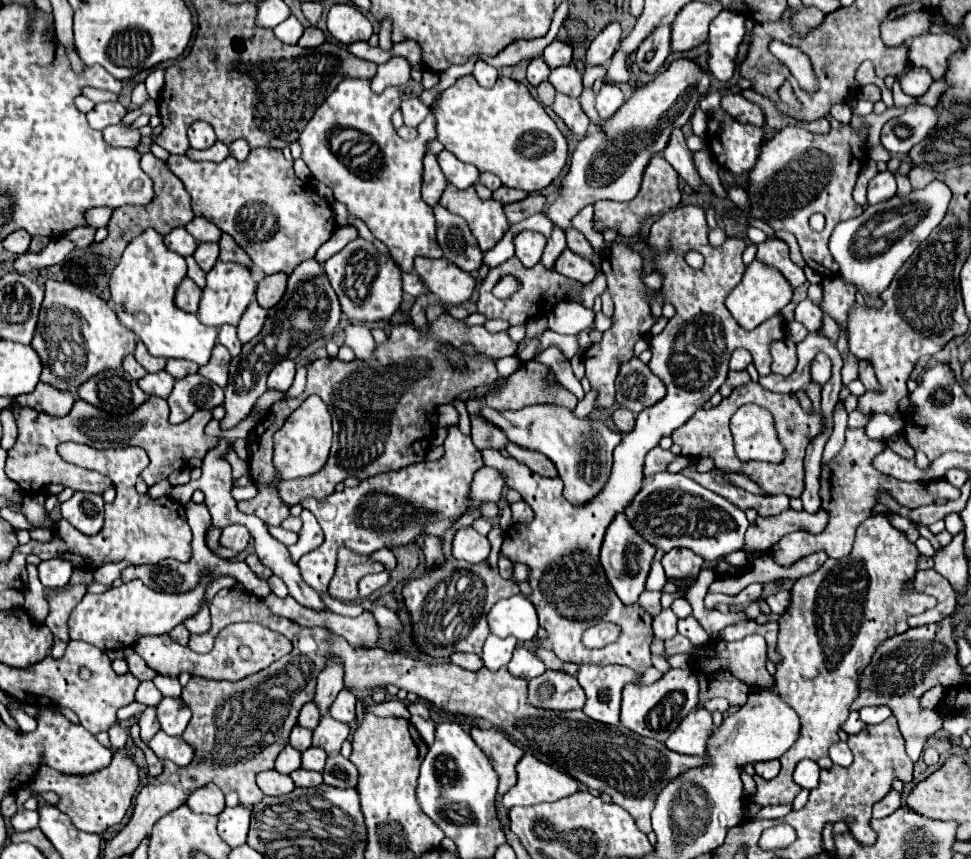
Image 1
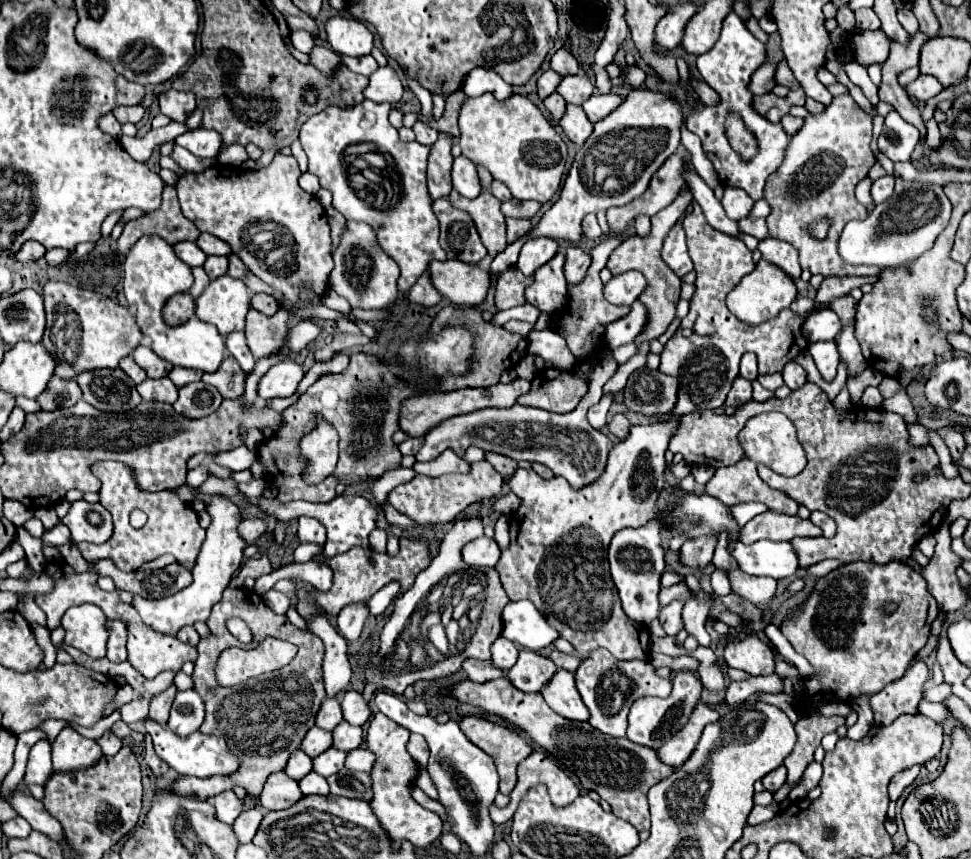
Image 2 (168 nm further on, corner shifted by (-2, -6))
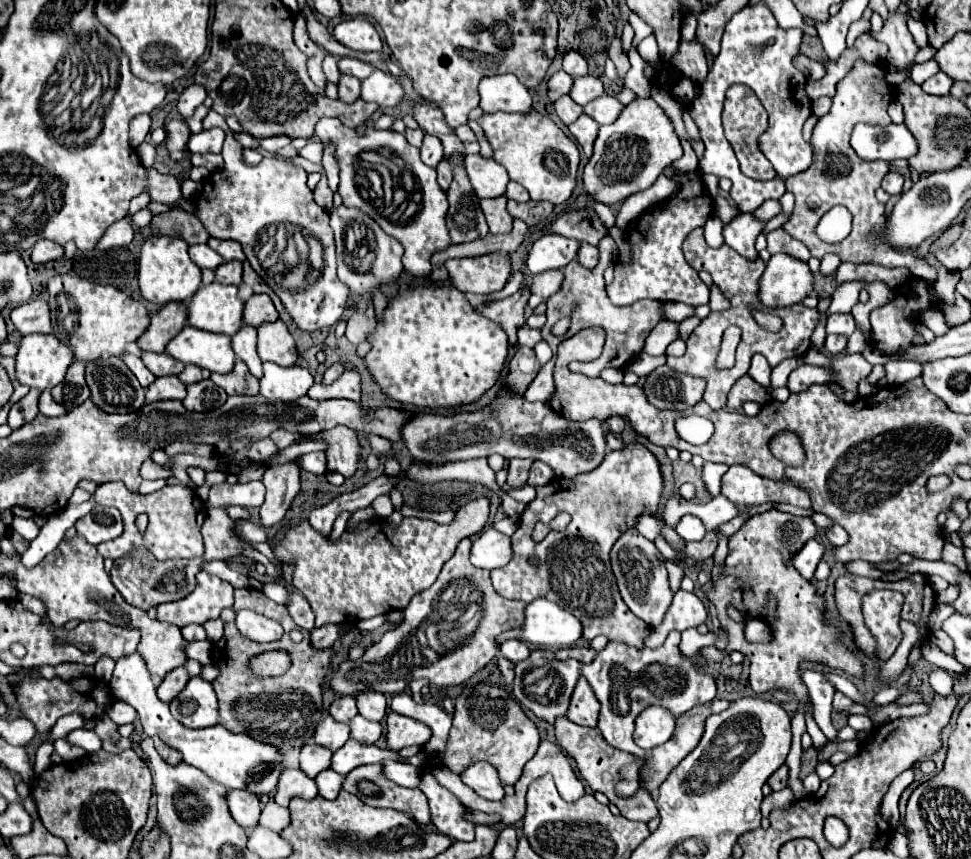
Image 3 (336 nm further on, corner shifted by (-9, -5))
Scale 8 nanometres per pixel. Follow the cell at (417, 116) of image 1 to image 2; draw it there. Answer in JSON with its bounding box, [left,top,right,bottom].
[412,120,438,144]

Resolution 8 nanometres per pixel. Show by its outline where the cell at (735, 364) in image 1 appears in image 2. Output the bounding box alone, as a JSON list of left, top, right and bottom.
[740,354,758,380]

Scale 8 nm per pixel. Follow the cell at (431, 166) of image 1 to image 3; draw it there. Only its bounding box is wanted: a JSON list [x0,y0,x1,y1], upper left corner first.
[437,159,453,191]

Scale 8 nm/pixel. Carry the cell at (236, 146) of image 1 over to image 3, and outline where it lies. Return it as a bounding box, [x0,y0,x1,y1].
[261,135,291,153]

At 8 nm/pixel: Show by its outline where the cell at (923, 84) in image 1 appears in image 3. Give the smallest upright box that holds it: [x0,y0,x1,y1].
[921,71,953,95]

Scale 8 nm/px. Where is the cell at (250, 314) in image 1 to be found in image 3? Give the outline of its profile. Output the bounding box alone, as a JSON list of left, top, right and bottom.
[259,319,297,367]

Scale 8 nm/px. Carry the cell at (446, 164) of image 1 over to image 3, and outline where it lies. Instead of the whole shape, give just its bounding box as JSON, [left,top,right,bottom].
[465,155,509,199]

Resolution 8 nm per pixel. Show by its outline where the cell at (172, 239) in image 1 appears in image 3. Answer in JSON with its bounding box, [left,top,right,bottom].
[189,245,223,269]

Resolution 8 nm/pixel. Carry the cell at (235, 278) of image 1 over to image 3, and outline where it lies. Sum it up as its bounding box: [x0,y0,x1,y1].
[187,281,243,335]

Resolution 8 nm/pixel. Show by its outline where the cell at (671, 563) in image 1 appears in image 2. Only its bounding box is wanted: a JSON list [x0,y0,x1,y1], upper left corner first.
[680,536,716,570]

